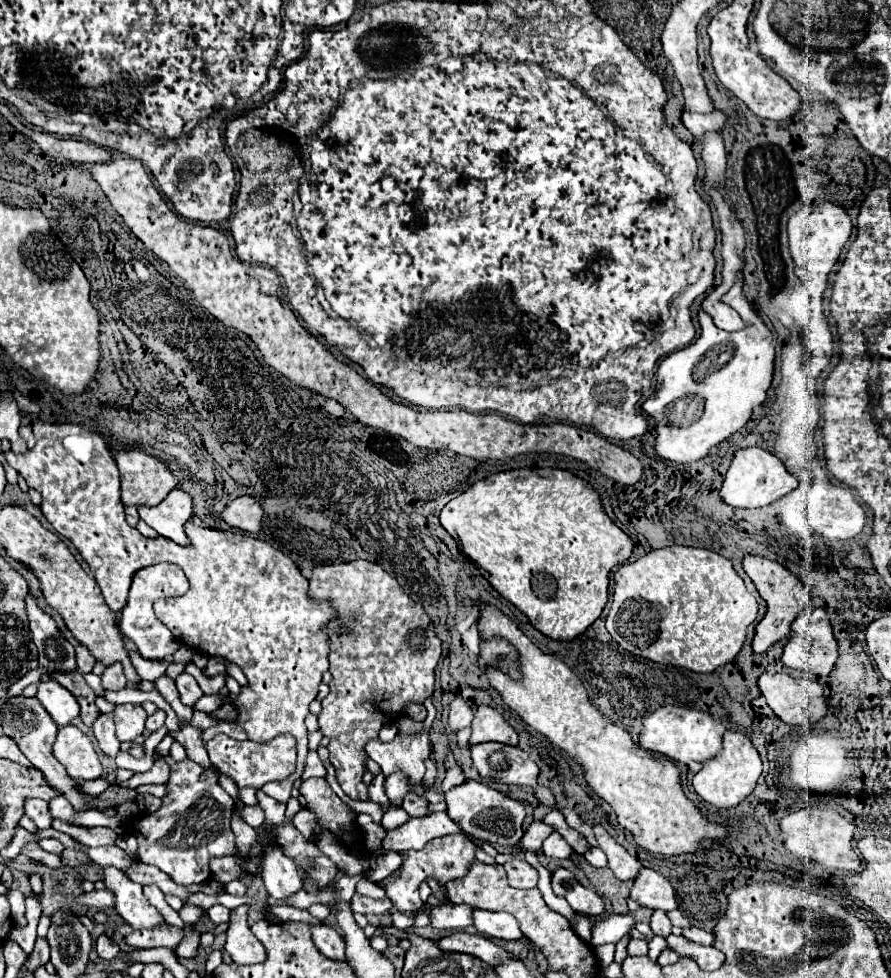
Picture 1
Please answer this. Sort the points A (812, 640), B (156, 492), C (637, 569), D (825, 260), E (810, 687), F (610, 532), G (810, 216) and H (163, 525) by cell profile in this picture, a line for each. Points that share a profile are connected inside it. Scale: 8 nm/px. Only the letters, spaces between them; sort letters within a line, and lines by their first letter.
A
B
C
D G
E
F
H

